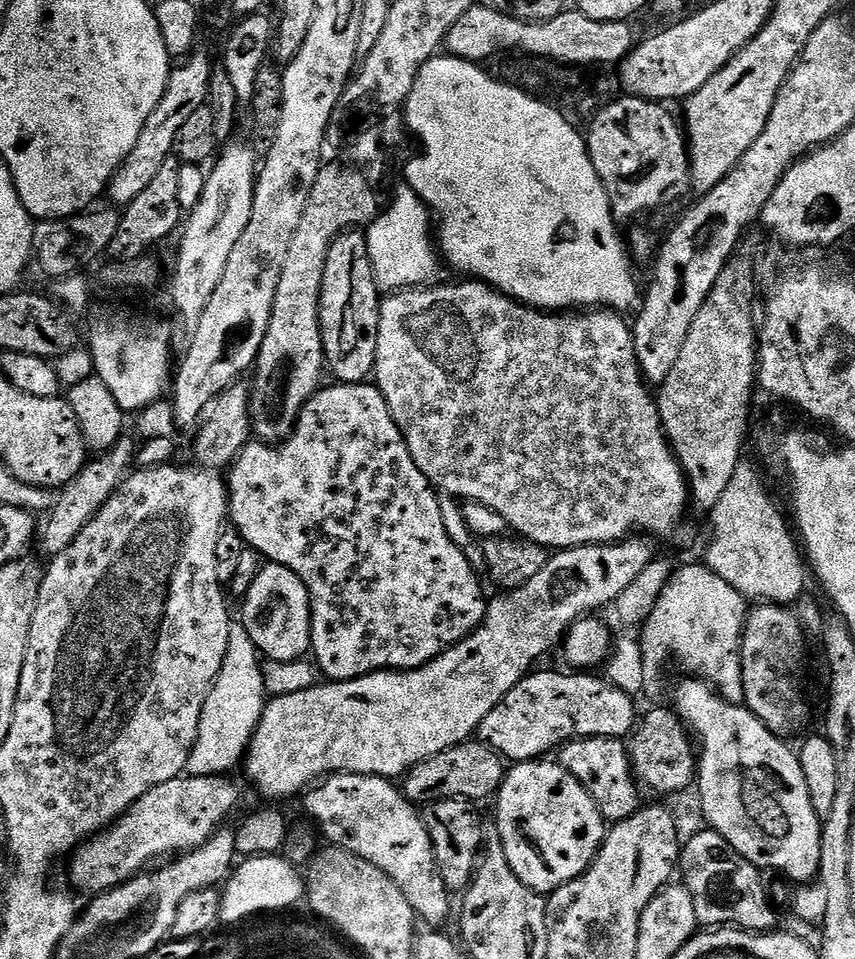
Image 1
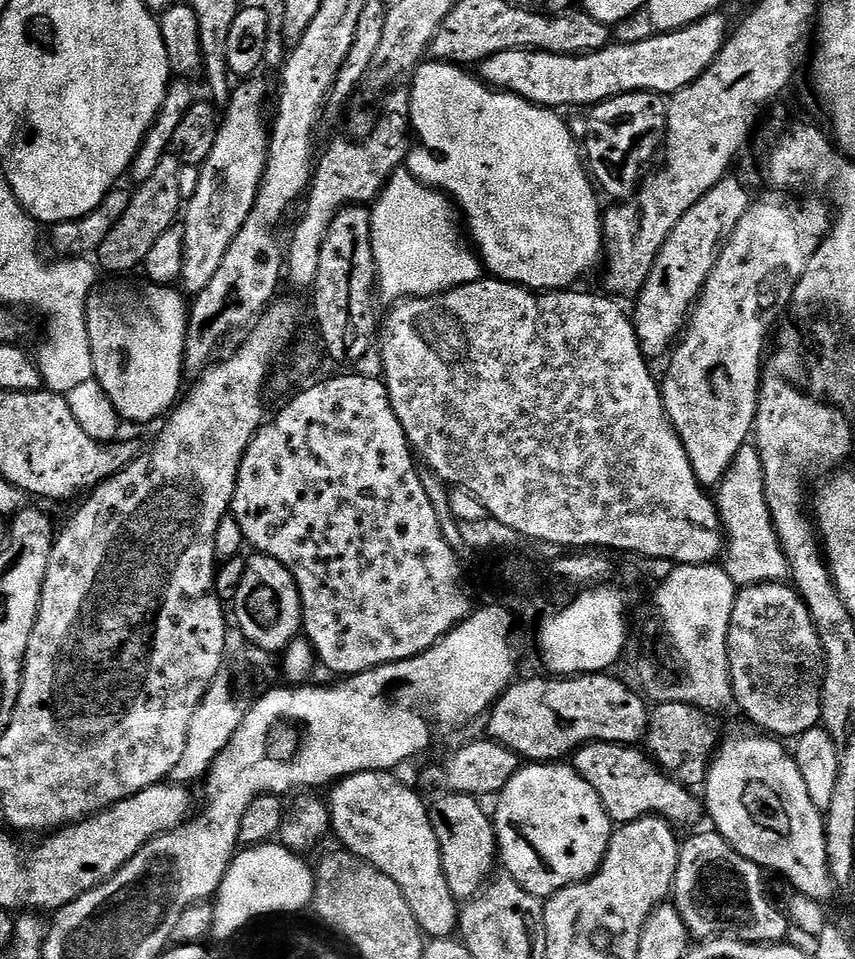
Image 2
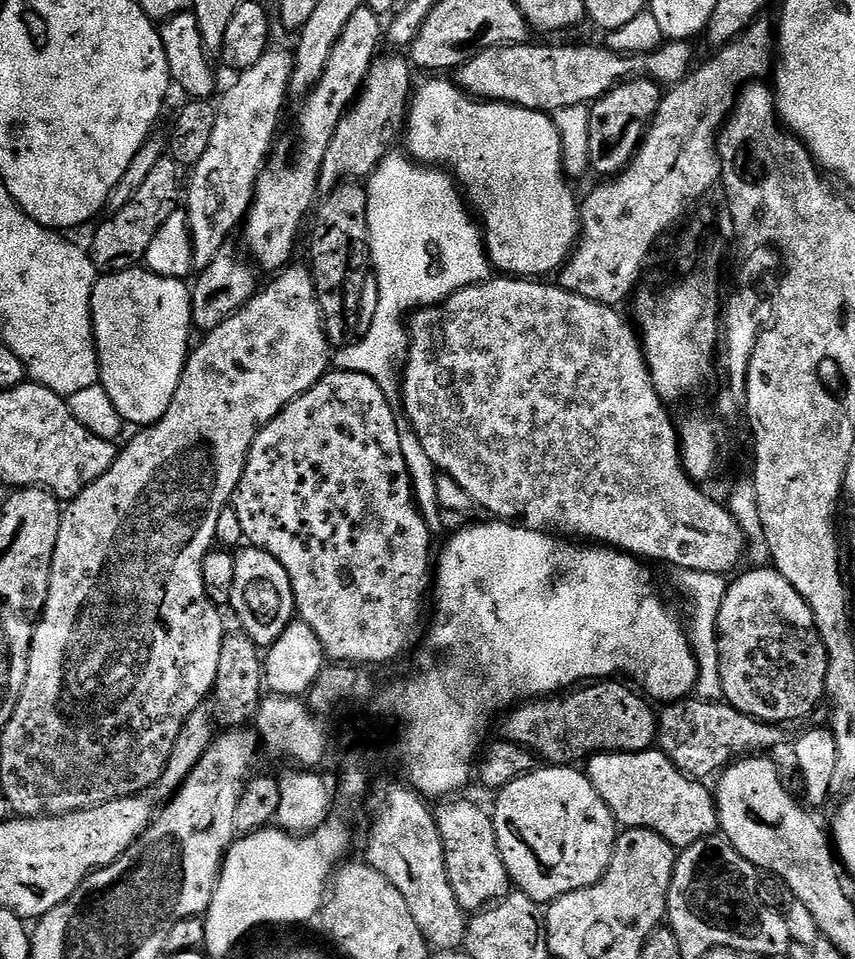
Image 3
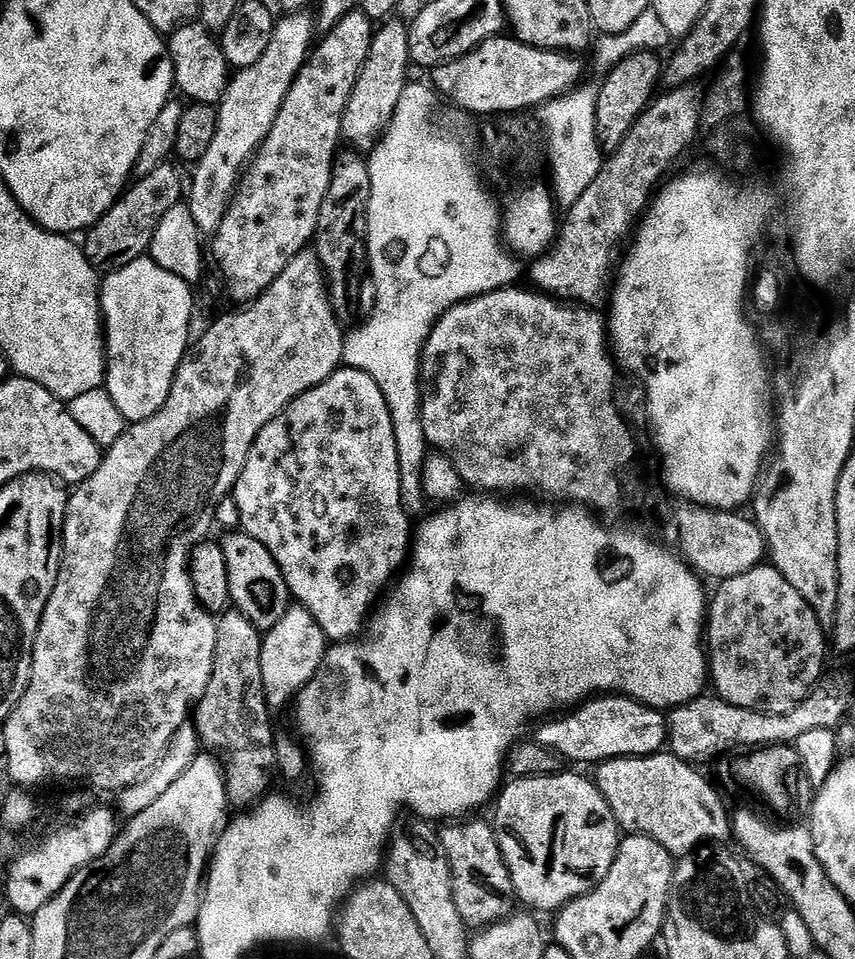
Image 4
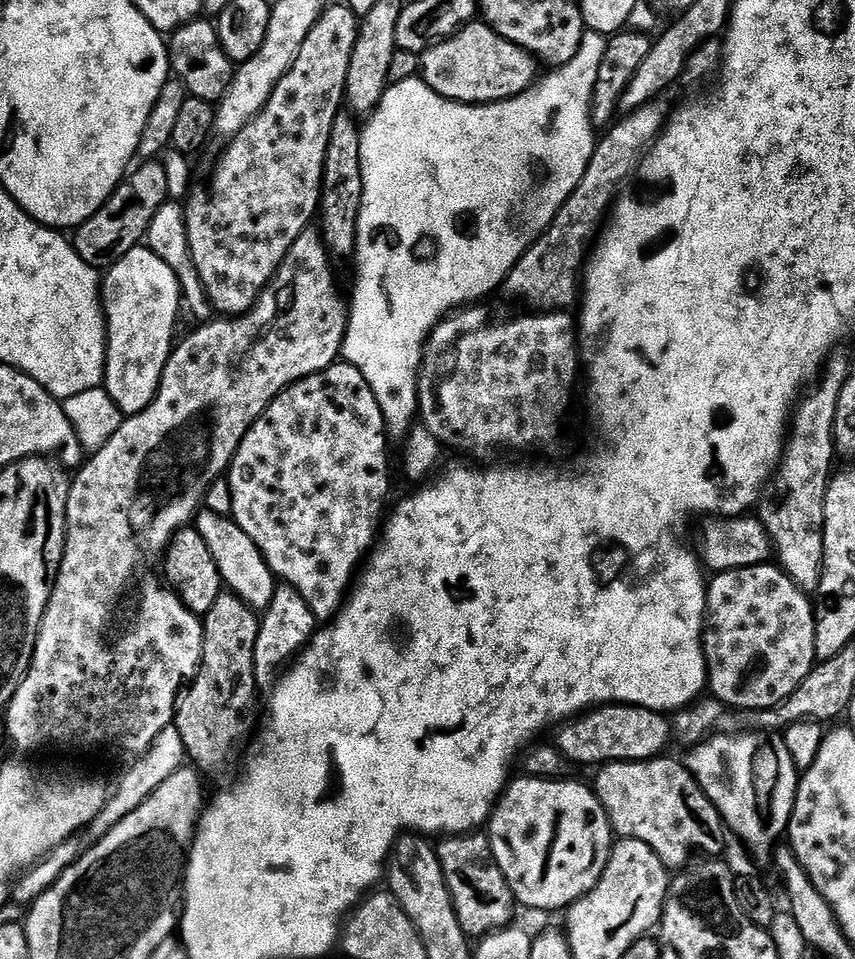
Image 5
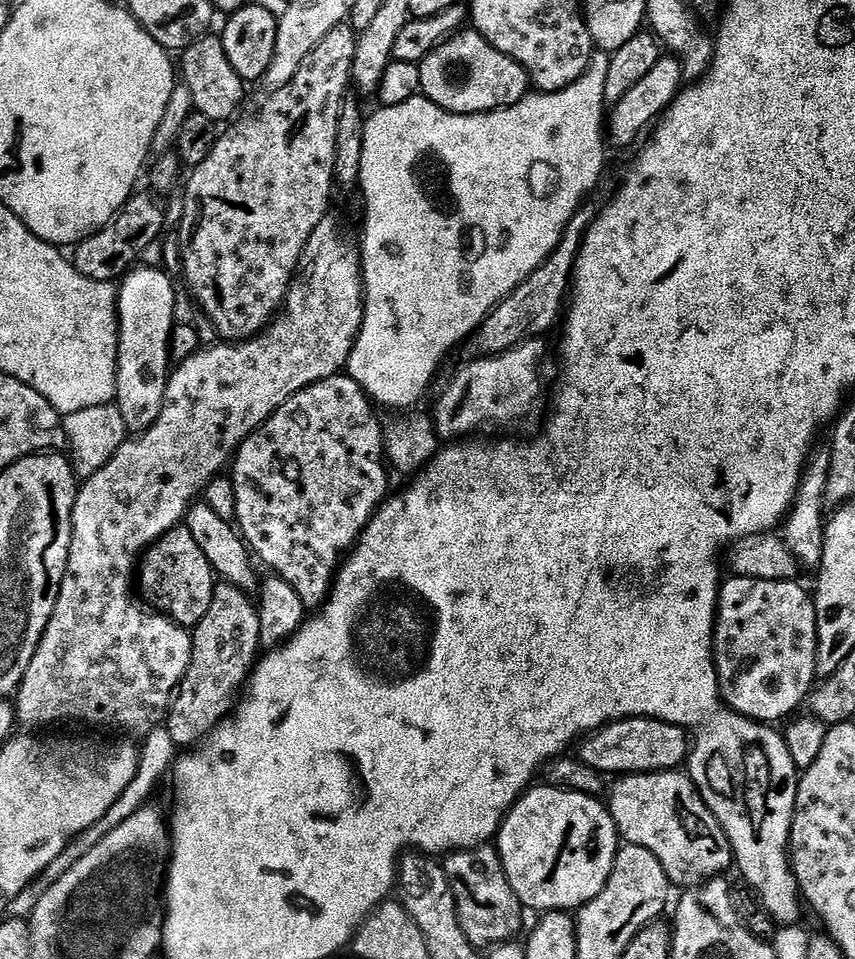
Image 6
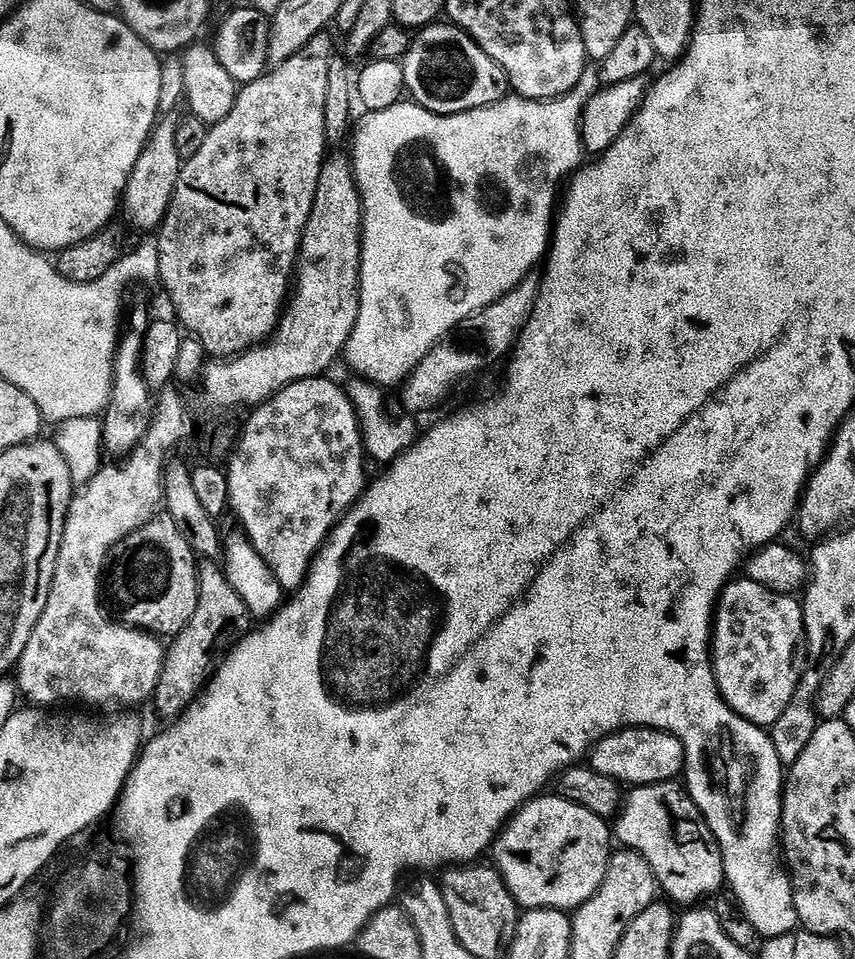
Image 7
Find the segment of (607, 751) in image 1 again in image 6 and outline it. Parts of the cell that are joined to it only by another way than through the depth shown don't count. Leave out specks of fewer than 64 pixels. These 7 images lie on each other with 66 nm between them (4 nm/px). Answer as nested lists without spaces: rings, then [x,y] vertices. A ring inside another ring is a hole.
[[[687,771],[634,772],[617,780],[607,793],[606,807],[614,818],[619,839],[650,850],[662,862],[669,885],[695,888],[705,880],[723,877],[724,871],[733,867],[731,844],[719,824],[719,815],[708,808]]]

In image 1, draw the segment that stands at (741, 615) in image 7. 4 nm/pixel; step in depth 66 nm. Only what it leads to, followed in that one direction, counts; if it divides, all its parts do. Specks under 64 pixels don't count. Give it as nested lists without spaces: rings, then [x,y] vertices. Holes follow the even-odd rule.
[[[761,603],[749,611],[741,644],[745,707],[781,738],[800,731],[810,716],[804,692],[808,638],[801,617],[791,607]]]

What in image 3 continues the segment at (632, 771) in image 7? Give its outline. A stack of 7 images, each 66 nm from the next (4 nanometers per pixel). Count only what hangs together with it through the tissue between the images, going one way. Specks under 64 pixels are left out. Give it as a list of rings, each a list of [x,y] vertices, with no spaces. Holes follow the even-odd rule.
[[[592,682],[567,694],[553,694],[547,698],[533,698],[521,702],[503,717],[503,735],[508,740],[528,748],[541,761],[552,766],[572,766],[577,763],[575,760],[587,761],[588,757],[596,755],[597,752],[649,751],[656,744],[657,709],[652,709],[653,705],[639,691],[631,692],[626,685],[620,683],[624,682]]]

